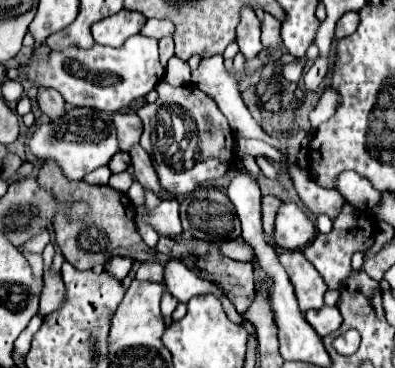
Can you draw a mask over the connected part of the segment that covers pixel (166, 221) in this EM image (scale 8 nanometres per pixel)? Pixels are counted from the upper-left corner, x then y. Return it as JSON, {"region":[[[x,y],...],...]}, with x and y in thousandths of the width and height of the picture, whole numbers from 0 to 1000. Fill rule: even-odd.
{"region":[[[413,538],[392,571],[372,571],[367,560],[347,560],[342,603],[377,609],[403,641],[448,641],[458,636],[453,598],[453,554],[438,538]]]}

